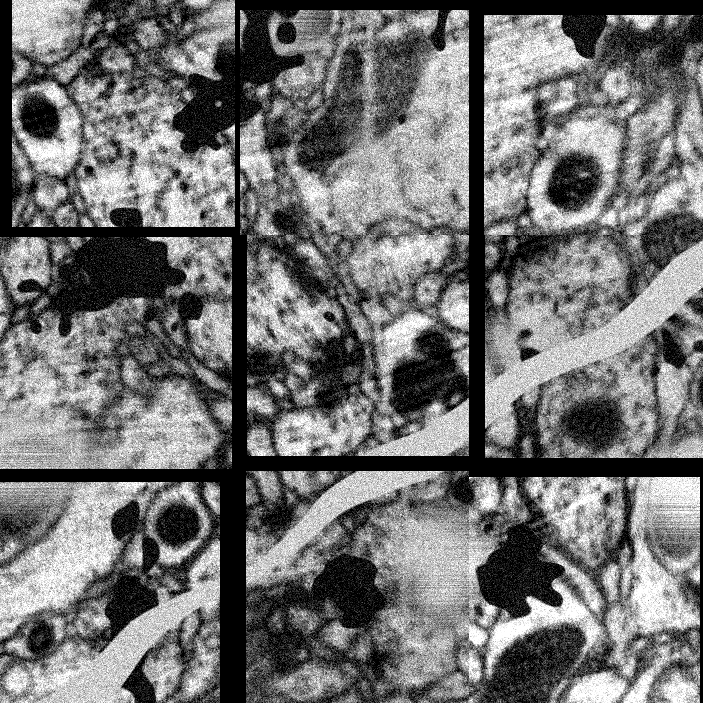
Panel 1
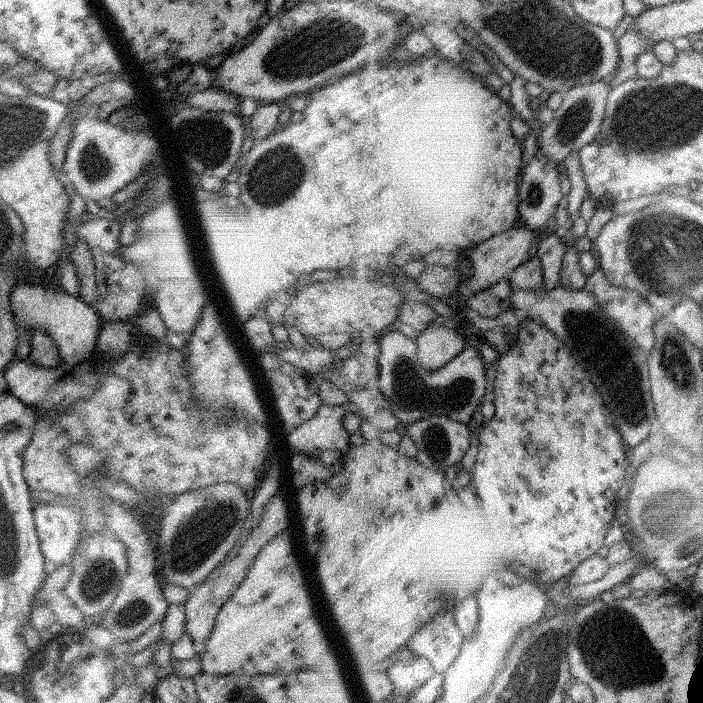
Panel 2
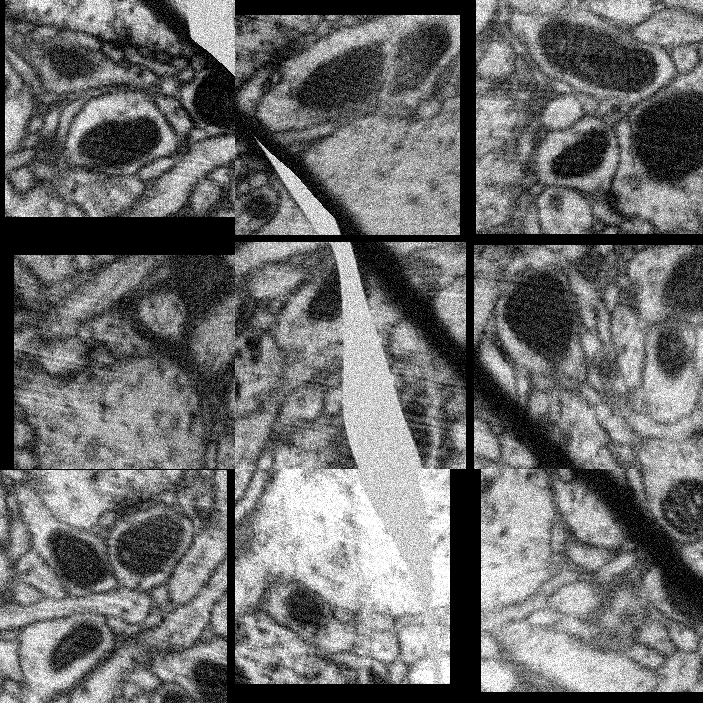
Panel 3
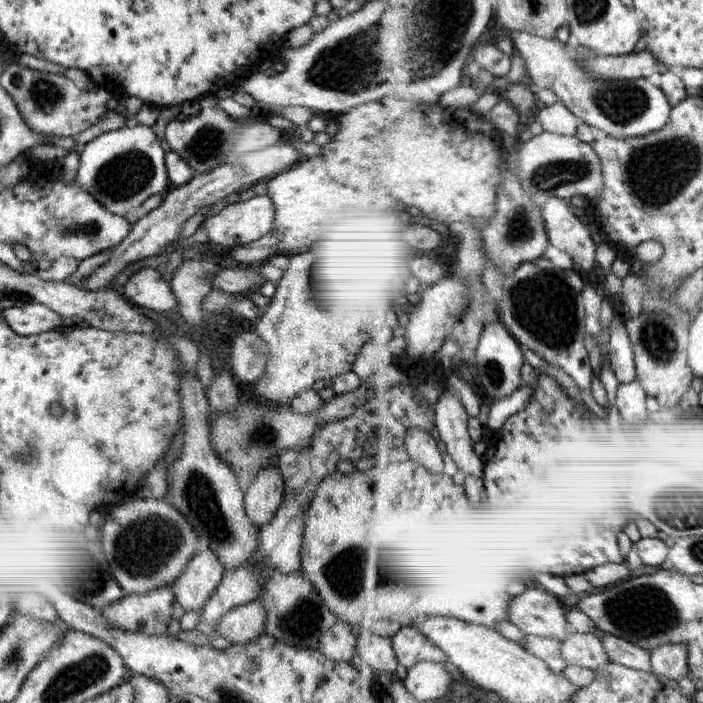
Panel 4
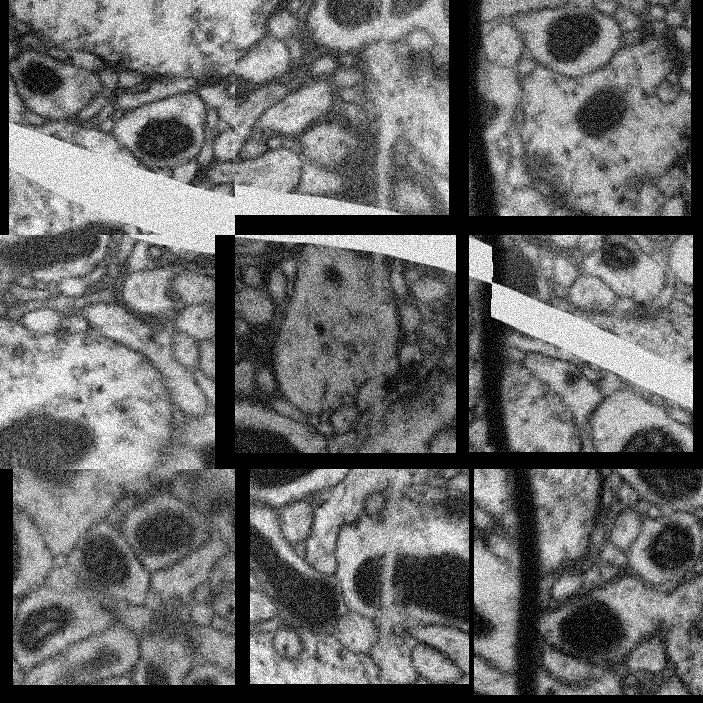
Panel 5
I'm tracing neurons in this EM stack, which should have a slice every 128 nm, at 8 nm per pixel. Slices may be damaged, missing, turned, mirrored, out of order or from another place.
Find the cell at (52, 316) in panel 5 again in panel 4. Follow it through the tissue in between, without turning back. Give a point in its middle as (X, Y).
(30, 320)

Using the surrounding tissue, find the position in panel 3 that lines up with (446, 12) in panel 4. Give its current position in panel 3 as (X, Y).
(437, 29)

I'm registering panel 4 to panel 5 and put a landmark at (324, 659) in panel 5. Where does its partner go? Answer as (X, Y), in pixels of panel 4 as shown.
(304, 664)

